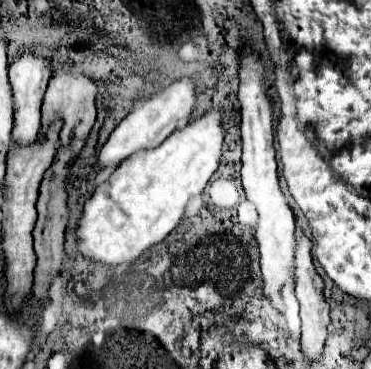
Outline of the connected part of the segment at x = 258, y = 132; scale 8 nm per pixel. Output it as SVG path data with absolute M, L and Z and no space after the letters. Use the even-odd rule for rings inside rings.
M249 46L241 56L241 84L239 84L239 102L241 102L241 136L243 136L243 188L247 200L255 206L259 220L255 238L261 250L261 276L263 276L263 294L275 306L289 306L293 298L295 284L295 218L279 188L277 162L273 148L273 110L271 102L263 88L263 62L257 52Z

